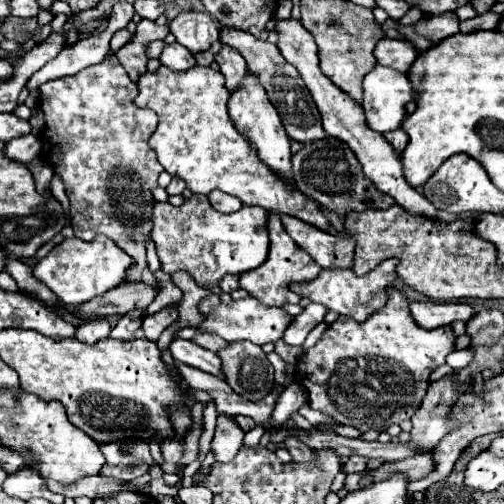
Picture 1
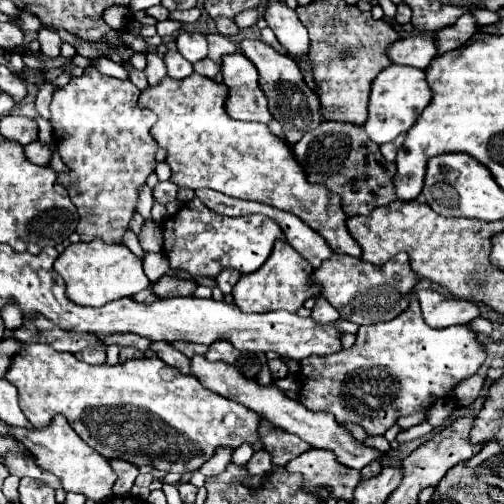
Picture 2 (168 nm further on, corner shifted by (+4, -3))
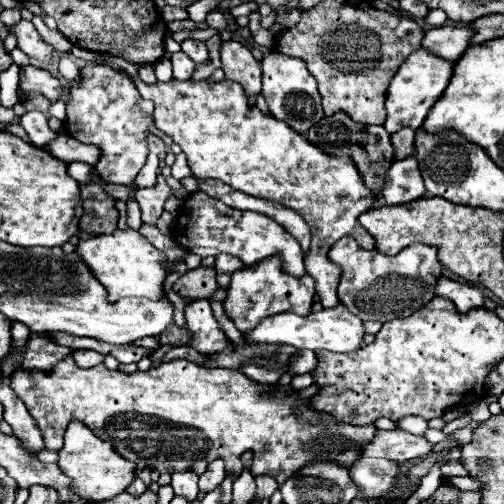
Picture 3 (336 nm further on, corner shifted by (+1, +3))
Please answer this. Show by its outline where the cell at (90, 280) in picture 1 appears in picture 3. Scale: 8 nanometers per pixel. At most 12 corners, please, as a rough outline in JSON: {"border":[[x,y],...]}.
{"border":[[136,230],[80,240],[110,302],[164,294],[166,256]]}

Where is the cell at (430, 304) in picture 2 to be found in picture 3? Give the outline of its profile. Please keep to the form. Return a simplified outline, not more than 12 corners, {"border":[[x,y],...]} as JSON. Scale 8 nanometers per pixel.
{"border":[[440,278],[436,294],[458,312],[484,306],[484,294],[470,284]]}

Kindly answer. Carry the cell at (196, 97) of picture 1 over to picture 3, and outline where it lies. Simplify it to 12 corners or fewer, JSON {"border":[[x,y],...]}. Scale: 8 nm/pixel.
{"border":[[136,82],[192,176],[296,210],[306,272],[340,304],[328,250],[374,240],[350,158],[246,104],[238,82]]}

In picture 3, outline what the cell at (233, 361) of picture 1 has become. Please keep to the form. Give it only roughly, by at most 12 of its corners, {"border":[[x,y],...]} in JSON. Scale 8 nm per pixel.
{"border":[[210,302],[186,306],[192,348],[222,352],[230,340],[218,326]]}

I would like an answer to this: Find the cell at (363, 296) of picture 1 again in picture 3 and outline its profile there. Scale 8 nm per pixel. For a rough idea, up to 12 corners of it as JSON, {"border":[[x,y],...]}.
{"border":[[346,236],[328,258],[340,302],[360,320],[390,322],[432,300],[436,250],[396,256]]}

